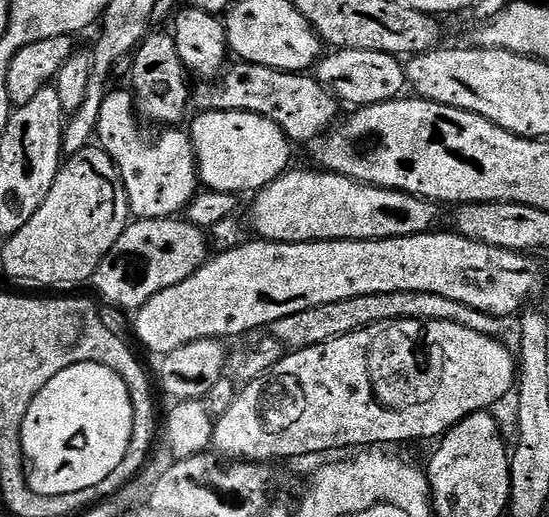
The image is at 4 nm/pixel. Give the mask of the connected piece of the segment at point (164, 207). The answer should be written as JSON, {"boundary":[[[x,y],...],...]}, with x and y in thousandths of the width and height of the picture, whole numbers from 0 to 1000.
{"boundary":[[[233,170],[193,178],[180,215],[175,271],[193,300],[213,317],[224,346],[235,408],[244,422],[266,427],[284,420],[321,422],[362,369],[359,302],[352,269],[335,248],[308,246],[281,273],[257,273],[257,242],[246,190]]]}

